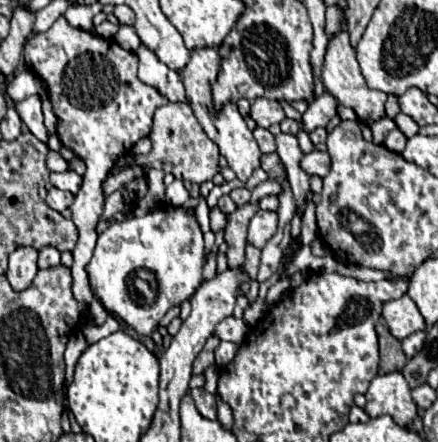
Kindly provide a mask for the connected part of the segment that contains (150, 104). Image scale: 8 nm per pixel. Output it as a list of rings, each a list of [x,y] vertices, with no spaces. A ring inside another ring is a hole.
[[[60,17],[48,31],[36,33],[28,39],[24,59],[48,87],[48,97],[58,117],[58,135],[62,145],[86,163],[82,187],[70,207],[72,221],[78,229],[78,243],[72,251],[72,289],[78,301],[92,303],[94,293],[90,289],[86,265],[92,259],[98,239],[96,225],[104,211],[102,183],[114,167],[114,161],[130,153],[132,145],[150,133],[154,111],[166,105],[168,99],[138,79],[138,57],[132,51],[122,49],[114,39],[110,39],[108,45],[104,37],[76,29],[68,25],[64,17]]]

